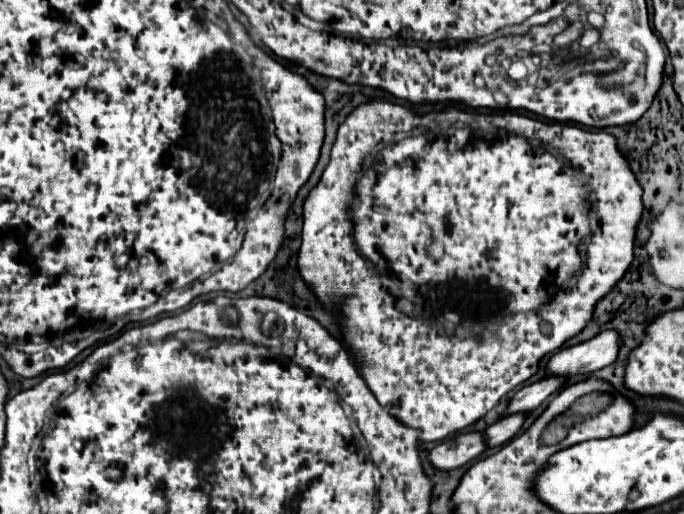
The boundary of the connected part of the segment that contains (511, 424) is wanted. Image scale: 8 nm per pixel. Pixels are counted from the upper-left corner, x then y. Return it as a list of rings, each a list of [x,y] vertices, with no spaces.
[[[512,414],[512,416],[506,416],[498,422],[494,422],[492,426],[488,426],[484,430],[484,444],[486,448],[498,448],[502,444],[506,444],[510,438],[514,438],[514,434],[520,430],[522,422],[524,422],[526,414]]]

